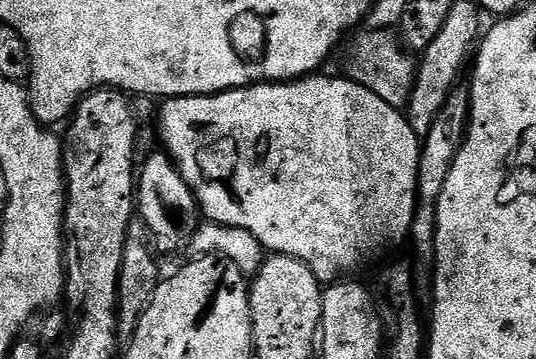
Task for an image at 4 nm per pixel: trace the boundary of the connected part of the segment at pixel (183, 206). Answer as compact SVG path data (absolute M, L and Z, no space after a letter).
M165 151L154 152L146 160L146 165L141 165L140 175L136 180L136 212L143 224L146 225L157 251L178 252L182 247L189 245L194 238L194 231L200 223L200 209L197 200L194 199L194 192L184 182L182 175L178 173L178 166L170 159Z

